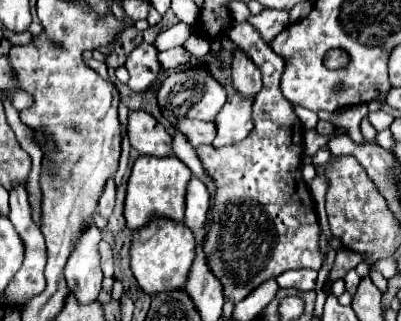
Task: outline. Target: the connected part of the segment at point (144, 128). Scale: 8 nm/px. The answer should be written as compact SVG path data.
M142 109L130 111L126 131L128 131L130 145L140 155L152 155L152 157L172 155L170 133L150 113L146 113Z

